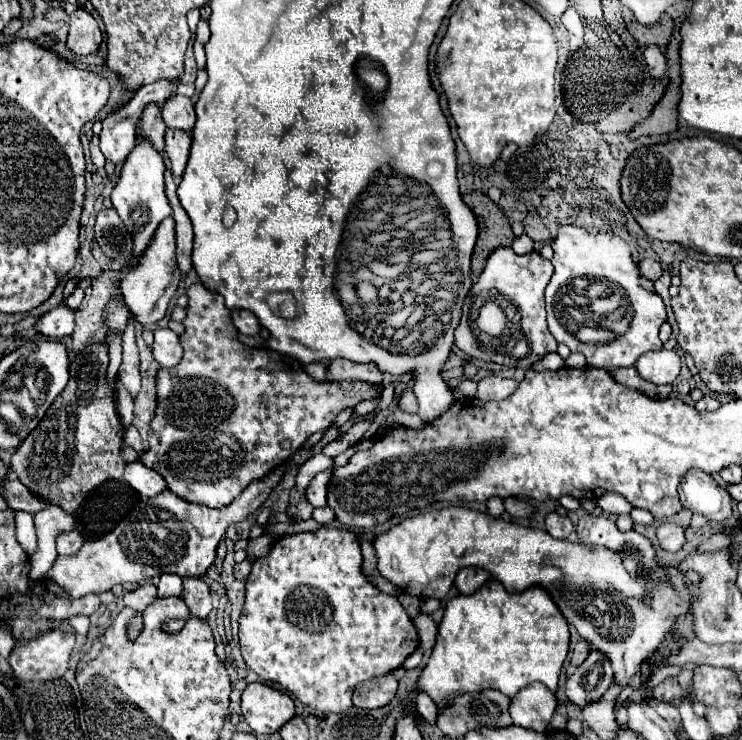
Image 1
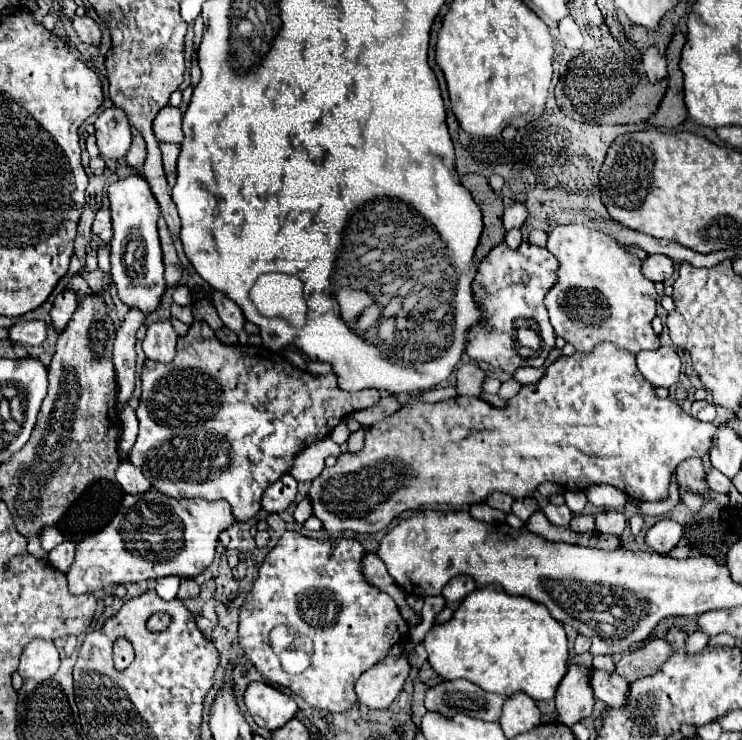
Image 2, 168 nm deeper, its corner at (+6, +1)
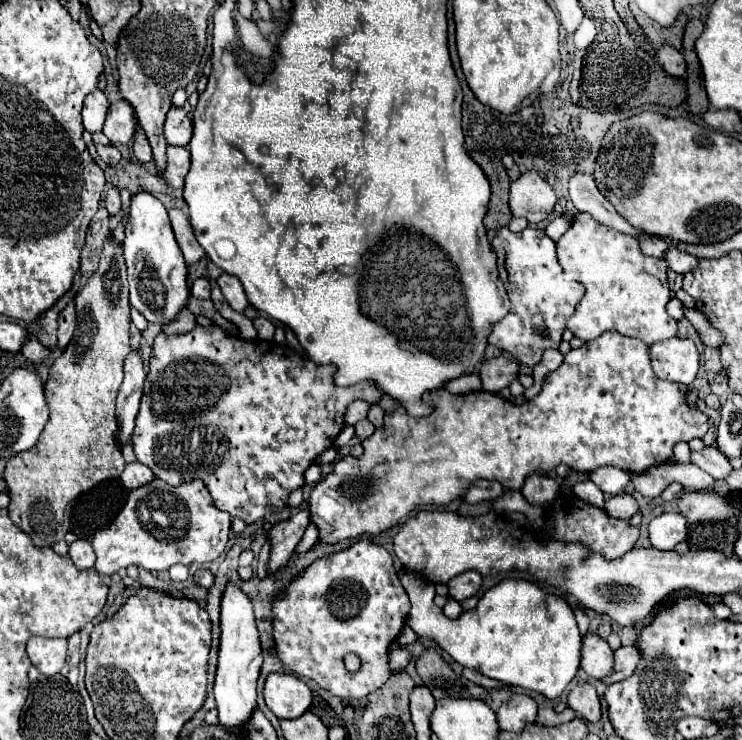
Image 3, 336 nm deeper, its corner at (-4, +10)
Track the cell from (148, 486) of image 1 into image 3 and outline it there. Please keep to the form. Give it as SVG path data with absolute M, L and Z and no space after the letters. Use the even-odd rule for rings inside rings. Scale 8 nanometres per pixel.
M130 462L126 464L124 472L122 472L122 484L128 488L128 490L134 490L134 488L140 488L148 482L154 480L154 474L148 466L140 464L140 462Z

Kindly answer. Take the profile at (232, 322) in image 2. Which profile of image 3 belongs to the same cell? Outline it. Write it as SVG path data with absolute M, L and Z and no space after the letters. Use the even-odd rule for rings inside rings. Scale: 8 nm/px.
M220 274L220 278L216 282L218 282L222 294L226 296L228 304L232 306L232 310L236 310L236 312L242 314L246 310L246 306L248 306L246 292L244 292L242 284L234 276L230 276L230 274Z

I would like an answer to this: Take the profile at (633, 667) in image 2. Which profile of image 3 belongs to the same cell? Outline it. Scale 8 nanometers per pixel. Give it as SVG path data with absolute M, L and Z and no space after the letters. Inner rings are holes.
M636 644L618 648L614 652L614 674L604 678L604 682L612 684L612 682L620 682L620 680L632 676L636 666L638 666L638 662L640 662L640 650L638 650Z

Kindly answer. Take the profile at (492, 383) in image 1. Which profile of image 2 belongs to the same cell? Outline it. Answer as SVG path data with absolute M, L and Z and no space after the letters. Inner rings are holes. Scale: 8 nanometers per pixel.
M508 379L508 381L504 381L502 383L502 387L500 387L500 397L504 397L504 399L510 399L510 397L514 397L518 391L520 391L520 383L516 381L516 379Z

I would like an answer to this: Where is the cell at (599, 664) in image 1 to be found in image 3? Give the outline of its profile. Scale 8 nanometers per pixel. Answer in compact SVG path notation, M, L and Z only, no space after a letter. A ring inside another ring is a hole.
M578 684L568 694L568 706L578 712L580 718L598 722L600 720L600 698L592 684Z

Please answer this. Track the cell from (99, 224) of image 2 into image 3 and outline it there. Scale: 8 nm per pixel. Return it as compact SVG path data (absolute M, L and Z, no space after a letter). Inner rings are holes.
M110 188L106 192L106 210L108 210L110 216L120 212L120 192L116 188Z

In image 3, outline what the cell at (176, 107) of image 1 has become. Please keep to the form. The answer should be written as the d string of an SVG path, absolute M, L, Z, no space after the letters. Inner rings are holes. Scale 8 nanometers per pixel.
M172 106L166 118L164 136L168 144L174 146L186 146L192 138L192 120L188 118L188 112L182 106Z

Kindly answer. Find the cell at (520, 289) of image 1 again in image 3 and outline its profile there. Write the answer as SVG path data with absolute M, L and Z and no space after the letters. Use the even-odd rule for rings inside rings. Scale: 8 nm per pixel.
M500 228L492 240L492 250L498 256L498 272L508 290L512 308L510 314L492 328L488 344L500 348L524 366L534 366L540 362L544 350L558 348L562 342L566 320L574 314L574 306L584 294L584 288L578 282L566 280L556 258L556 242L548 238L544 230L526 228L514 234L508 228Z

